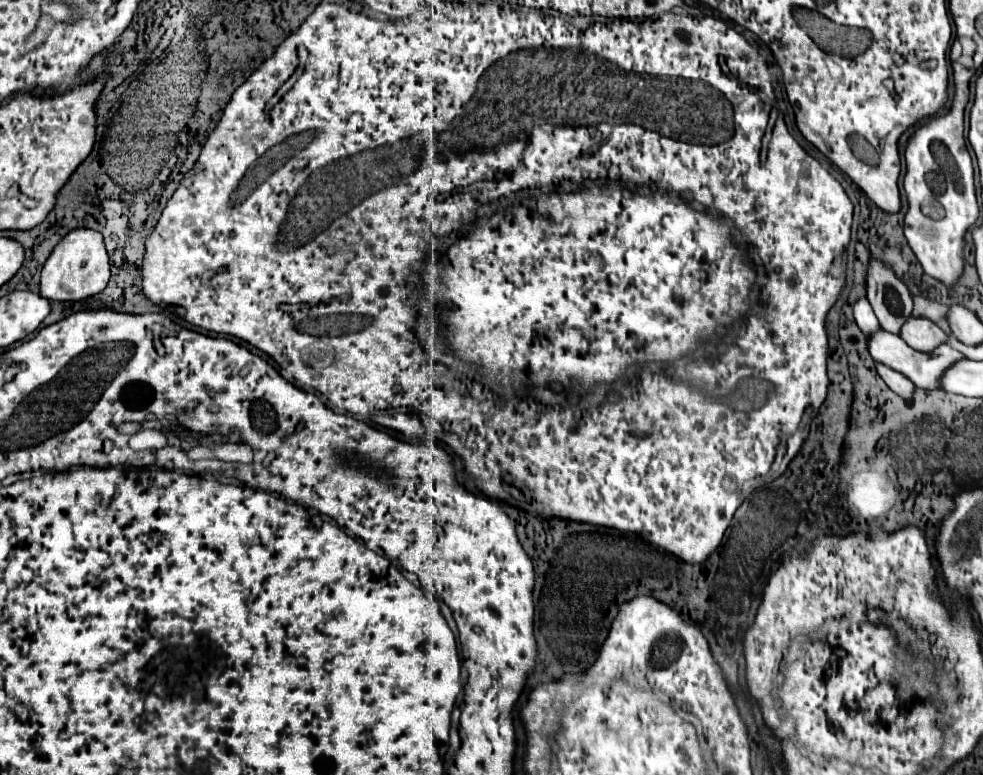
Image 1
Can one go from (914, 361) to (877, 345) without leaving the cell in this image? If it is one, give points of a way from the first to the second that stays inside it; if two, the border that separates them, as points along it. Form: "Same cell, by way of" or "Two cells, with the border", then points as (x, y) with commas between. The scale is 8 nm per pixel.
Same cell, by way of (895, 351)

